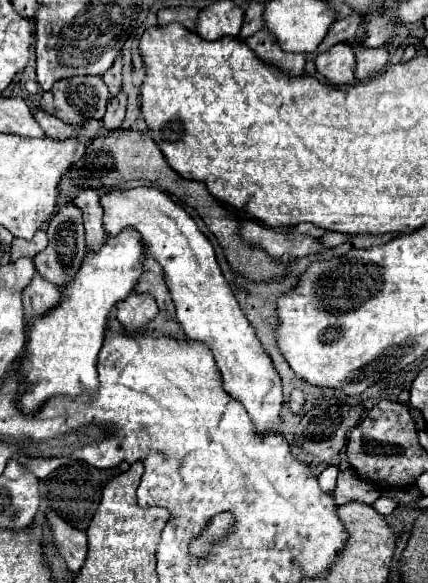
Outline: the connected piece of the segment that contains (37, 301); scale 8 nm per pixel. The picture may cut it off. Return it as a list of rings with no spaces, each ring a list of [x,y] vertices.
[[[34,276],[34,280],[30,282],[30,286],[22,292],[22,300],[24,300],[24,312],[26,312],[26,320],[32,320],[36,316],[44,316],[46,312],[50,312],[54,306],[60,304],[64,294],[60,288],[56,288],[54,284],[42,280],[42,276]]]

